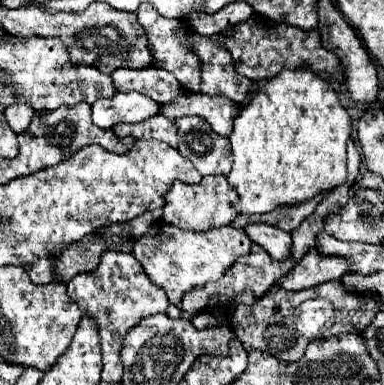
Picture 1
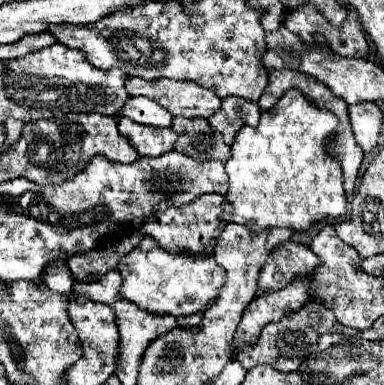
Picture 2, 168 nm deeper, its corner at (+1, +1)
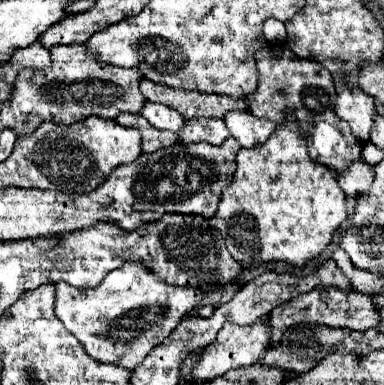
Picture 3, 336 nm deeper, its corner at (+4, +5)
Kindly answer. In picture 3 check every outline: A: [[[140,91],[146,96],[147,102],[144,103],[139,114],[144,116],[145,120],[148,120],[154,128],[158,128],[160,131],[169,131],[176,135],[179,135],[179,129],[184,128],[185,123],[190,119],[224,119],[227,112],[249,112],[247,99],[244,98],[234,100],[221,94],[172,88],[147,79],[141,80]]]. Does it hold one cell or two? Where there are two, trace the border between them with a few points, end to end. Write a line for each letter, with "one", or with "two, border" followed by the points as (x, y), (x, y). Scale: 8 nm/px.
A: two, border (147, 101), (165, 103), (169, 107), (173, 107), (187, 120)

